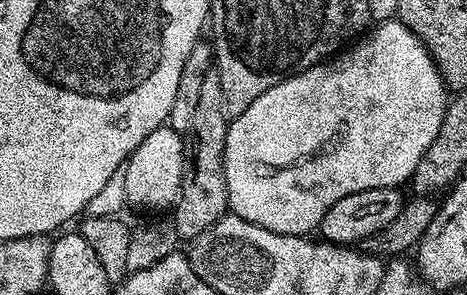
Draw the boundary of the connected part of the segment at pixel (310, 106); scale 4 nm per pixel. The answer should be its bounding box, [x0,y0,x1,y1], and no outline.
[225,19,446,237]

